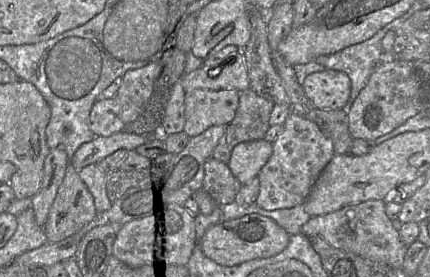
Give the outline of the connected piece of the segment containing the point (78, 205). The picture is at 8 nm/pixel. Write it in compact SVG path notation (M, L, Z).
M69 163L43 226L48 242L74 235L95 215L93 196Z

